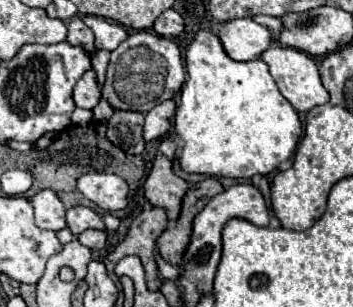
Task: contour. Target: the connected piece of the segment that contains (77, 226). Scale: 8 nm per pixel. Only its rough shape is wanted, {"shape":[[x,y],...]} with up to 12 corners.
{"shape":[[87,206],[67,210],[67,226],[79,236],[87,228],[105,230],[97,212]]}

